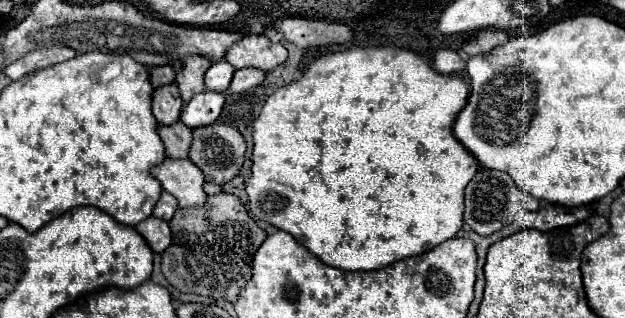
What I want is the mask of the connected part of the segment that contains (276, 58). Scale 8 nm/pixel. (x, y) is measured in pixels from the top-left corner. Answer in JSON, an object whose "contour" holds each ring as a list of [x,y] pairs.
{"contour":[[[248,34],[236,44],[232,44],[232,48],[228,48],[224,60],[230,62],[234,68],[254,66],[268,72],[282,64],[286,56],[288,54],[282,44],[270,42],[264,34]]]}

